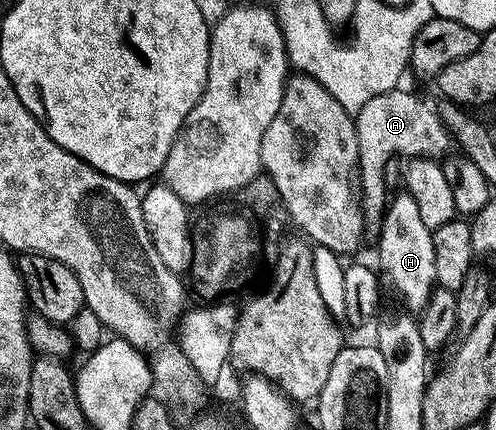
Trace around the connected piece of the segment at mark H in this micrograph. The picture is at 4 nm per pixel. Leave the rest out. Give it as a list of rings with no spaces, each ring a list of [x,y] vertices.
[[[407,192],[400,193],[394,193],[384,207],[385,219],[381,222],[381,235],[377,238],[377,254],[381,257],[379,270],[384,281],[388,285],[390,282],[397,289],[398,296],[405,301],[404,309],[420,312],[437,286],[433,231],[423,224],[414,198]]]

